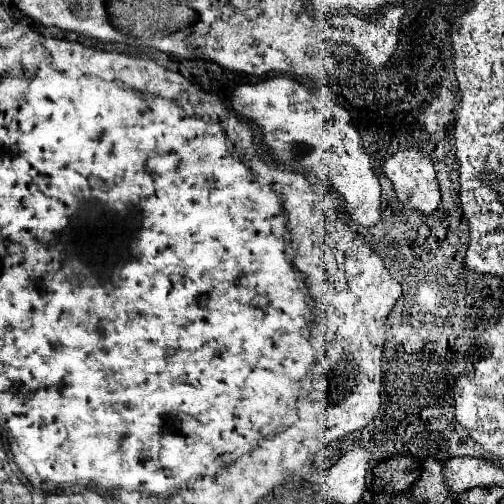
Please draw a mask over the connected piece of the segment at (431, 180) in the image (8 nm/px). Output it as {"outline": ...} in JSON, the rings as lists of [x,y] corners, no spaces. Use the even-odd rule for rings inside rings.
{"outline":[[[400,150],[382,166],[392,182],[398,202],[422,214],[432,214],[440,204],[440,186],[432,162],[416,150]]]}

